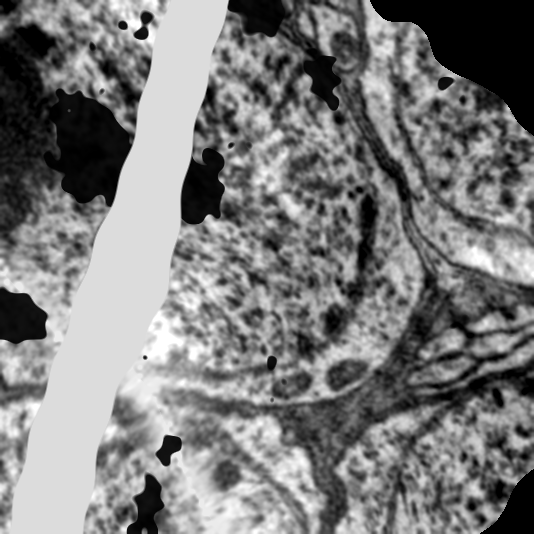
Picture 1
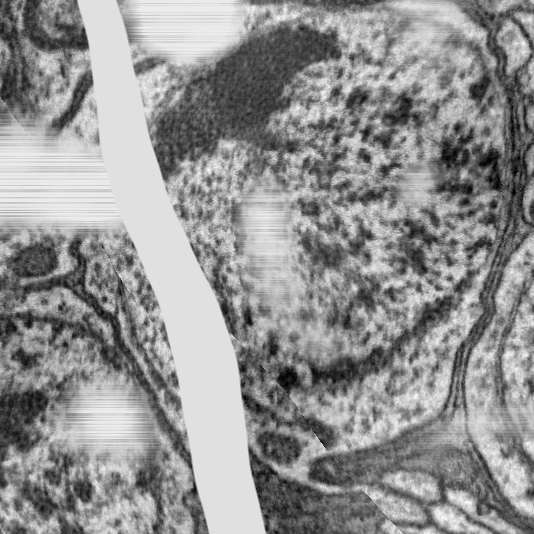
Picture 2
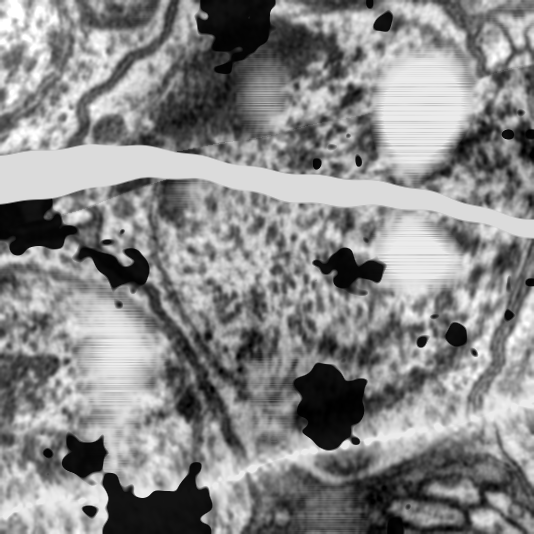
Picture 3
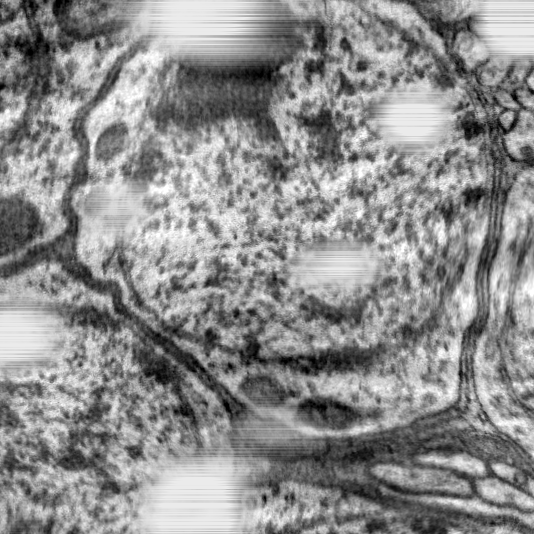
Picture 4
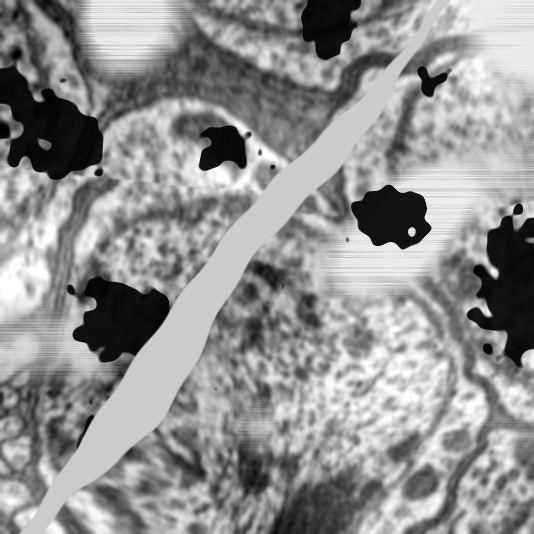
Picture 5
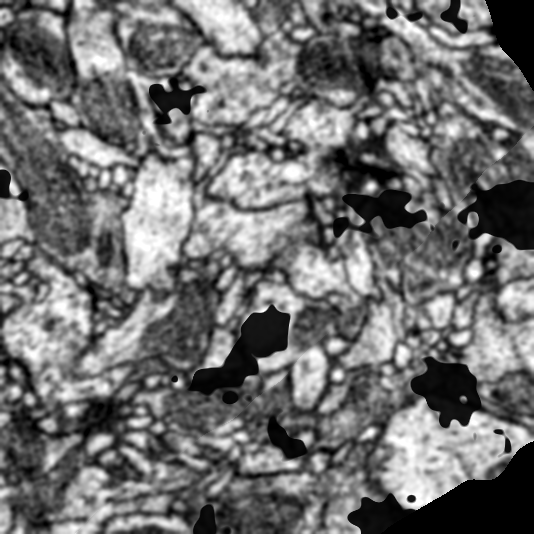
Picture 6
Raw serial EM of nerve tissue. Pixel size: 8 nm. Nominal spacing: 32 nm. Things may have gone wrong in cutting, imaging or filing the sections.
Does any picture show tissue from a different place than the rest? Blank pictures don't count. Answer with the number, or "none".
6

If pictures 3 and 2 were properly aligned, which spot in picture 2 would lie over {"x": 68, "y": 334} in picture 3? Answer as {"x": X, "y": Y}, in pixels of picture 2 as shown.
{"x": 52, "y": 373}

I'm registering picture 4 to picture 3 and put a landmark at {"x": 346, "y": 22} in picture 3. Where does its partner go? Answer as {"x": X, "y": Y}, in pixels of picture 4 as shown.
{"x": 327, "y": 6}

